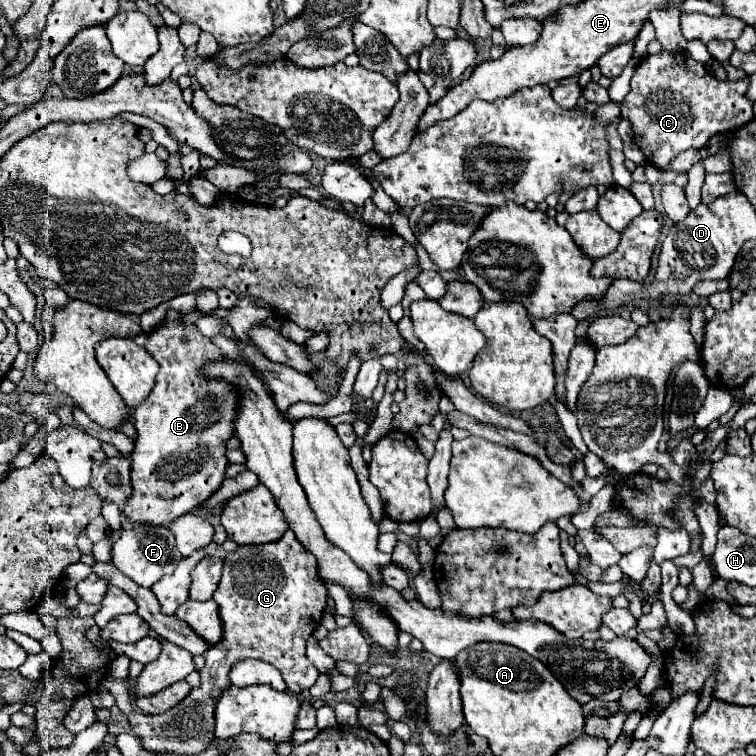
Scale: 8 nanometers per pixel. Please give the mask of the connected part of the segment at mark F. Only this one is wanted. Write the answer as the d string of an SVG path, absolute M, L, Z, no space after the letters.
M123 523L121 539L113 545L113 565L119 567L125 575L129 575L141 587L153 587L161 577L171 575L183 555L175 545L175 537L169 529L143 529L141 525Z

